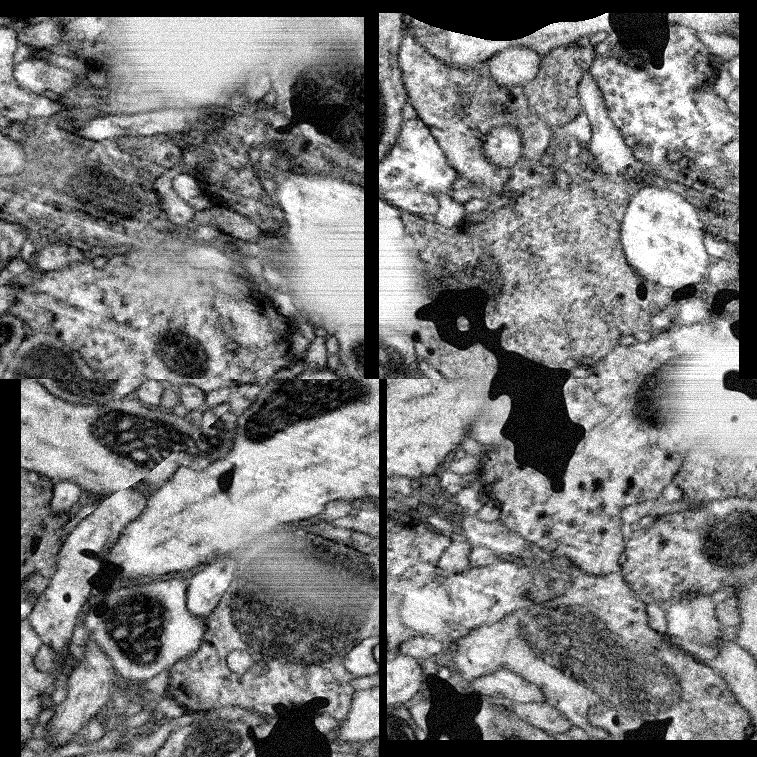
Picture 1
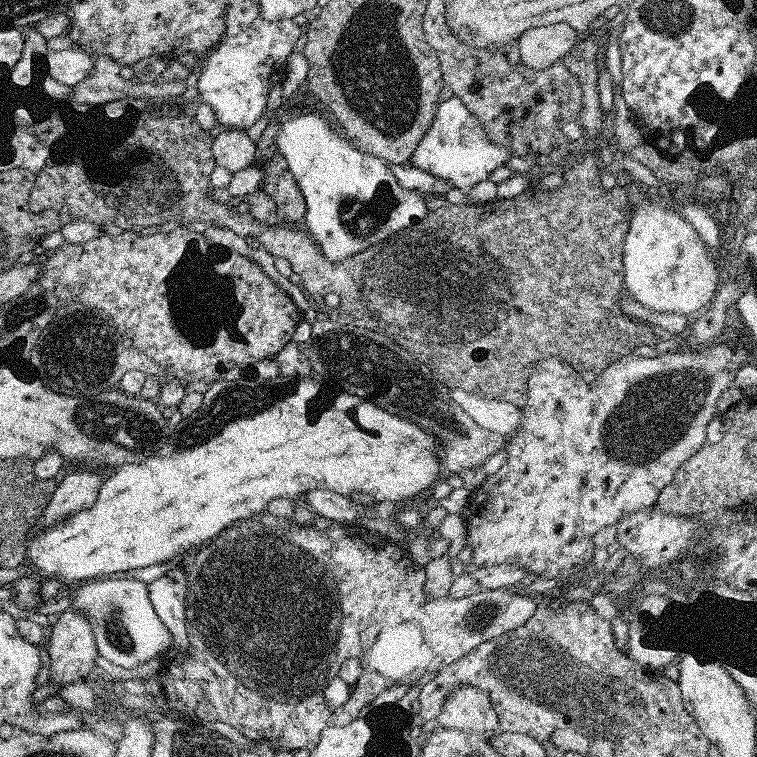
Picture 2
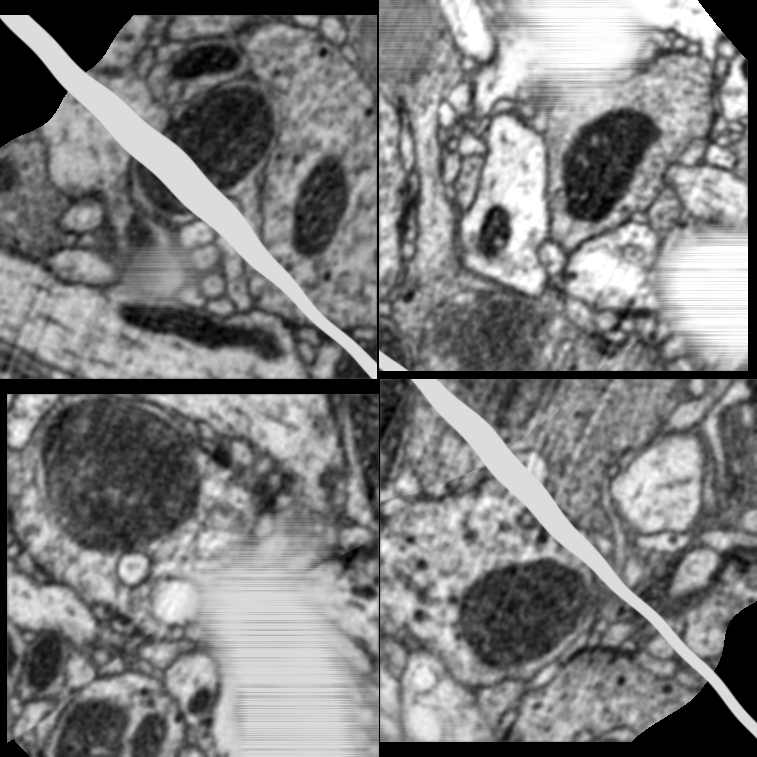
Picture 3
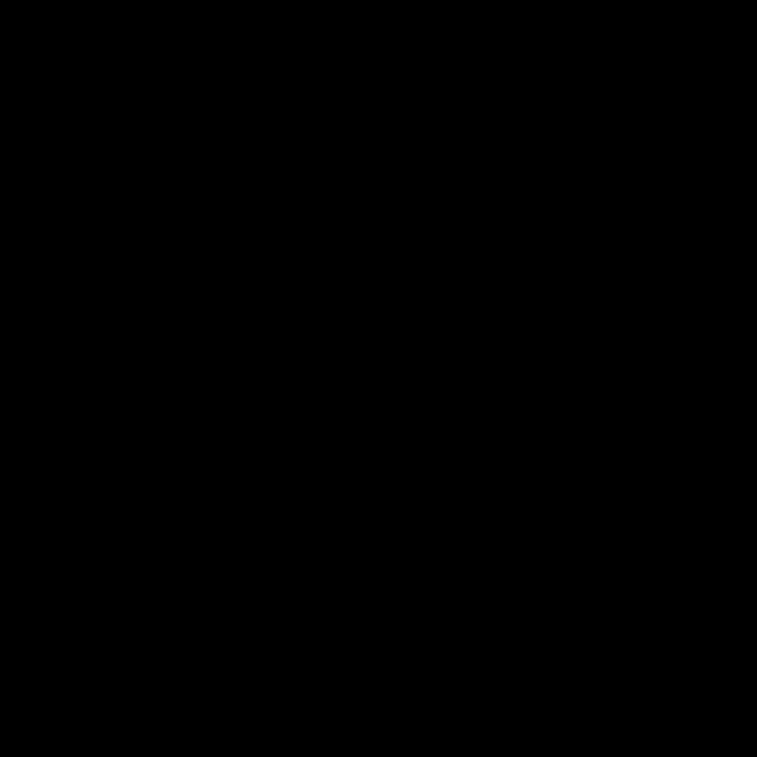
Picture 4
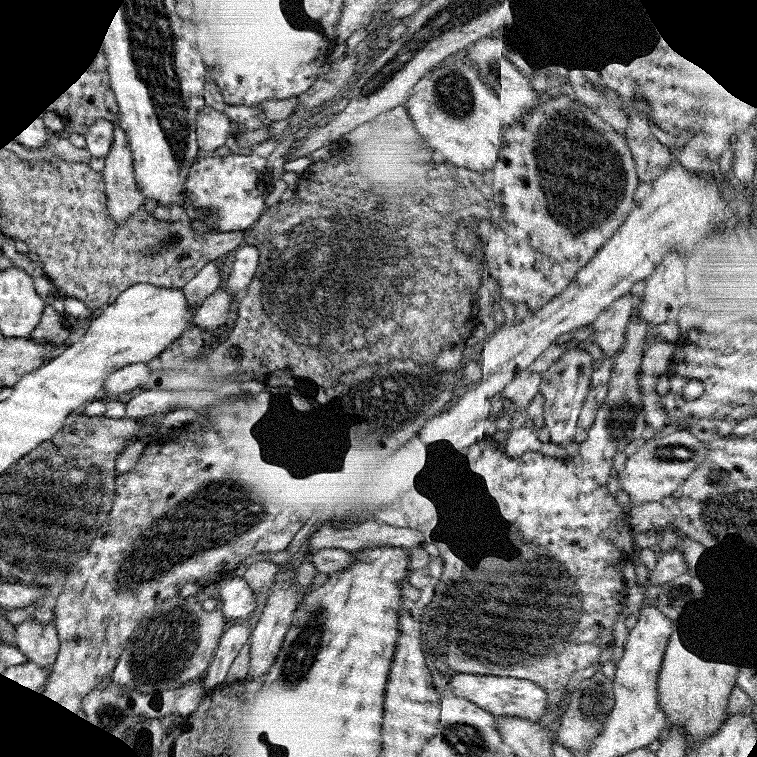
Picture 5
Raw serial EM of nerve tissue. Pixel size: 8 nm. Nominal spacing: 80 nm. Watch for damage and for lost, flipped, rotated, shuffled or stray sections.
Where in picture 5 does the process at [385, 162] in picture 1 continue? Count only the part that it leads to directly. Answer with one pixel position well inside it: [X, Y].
[225, 194]

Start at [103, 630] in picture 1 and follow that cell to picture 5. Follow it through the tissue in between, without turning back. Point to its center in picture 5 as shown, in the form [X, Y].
[464, 738]

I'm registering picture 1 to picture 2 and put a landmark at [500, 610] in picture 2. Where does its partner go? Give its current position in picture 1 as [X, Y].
[527, 578]

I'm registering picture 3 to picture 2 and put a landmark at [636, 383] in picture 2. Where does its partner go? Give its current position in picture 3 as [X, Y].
[550, 564]

